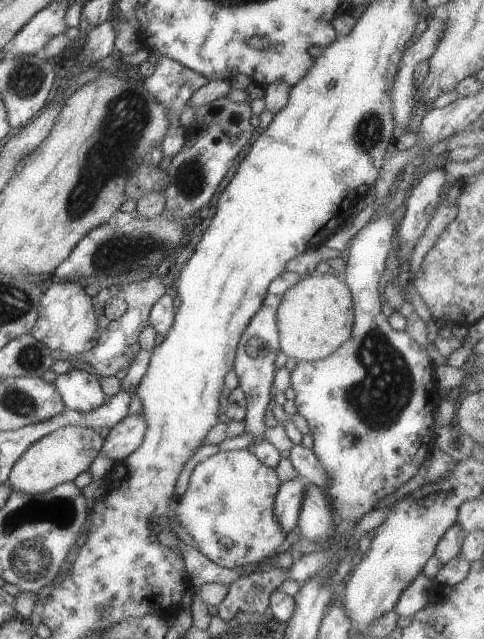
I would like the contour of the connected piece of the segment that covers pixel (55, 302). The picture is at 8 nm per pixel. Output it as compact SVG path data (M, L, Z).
M65 281L51 285L41 295L39 318L30 335L49 350L63 351L70 356L81 355L96 345L99 337L98 321L93 309L92 297L85 293L80 283Z

